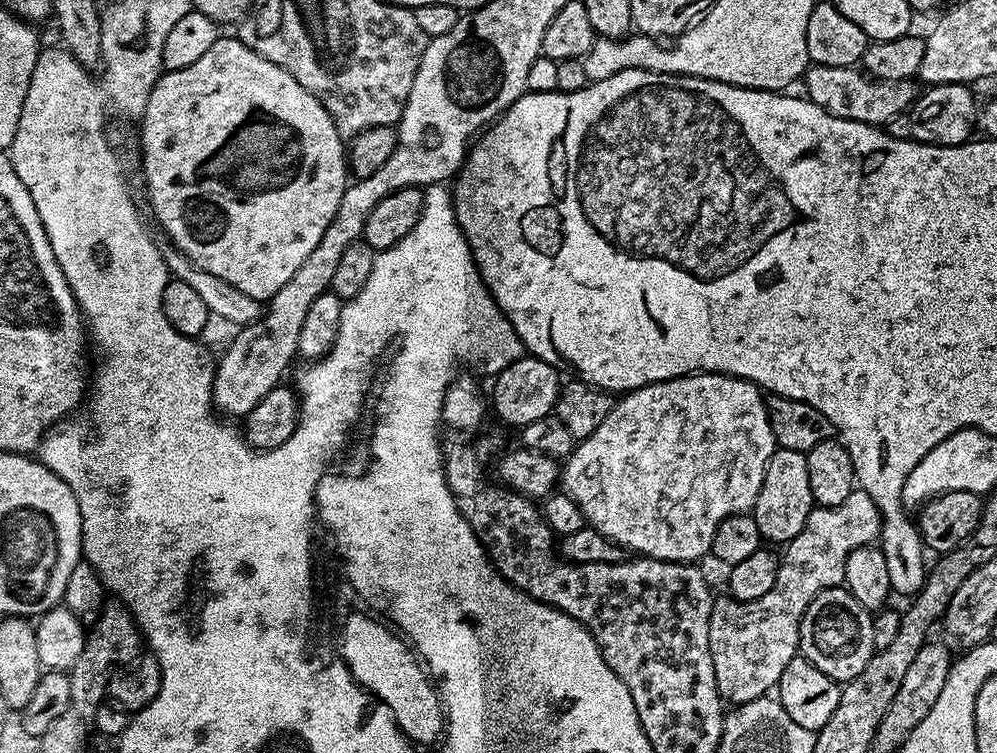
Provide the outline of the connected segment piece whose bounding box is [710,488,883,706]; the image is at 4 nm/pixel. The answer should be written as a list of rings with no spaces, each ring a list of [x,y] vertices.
[[[859,488],[853,489],[841,506],[813,507],[807,524],[794,539],[785,545],[780,558],[778,578],[772,590],[762,598],[736,600],[731,595],[720,595],[713,601],[710,618],[710,654],[714,663],[715,682],[722,700],[731,705],[745,704],[767,695],[777,687],[782,671],[797,657],[800,645],[801,620],[810,602],[824,589],[839,587],[844,580],[845,564],[856,548],[869,547],[877,541],[883,517],[873,499]]]

